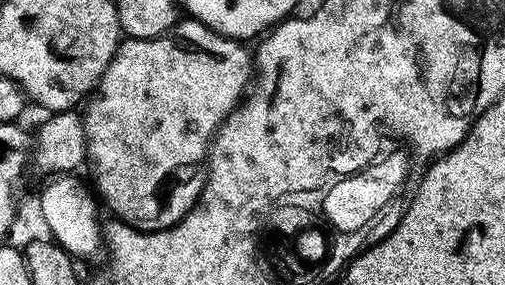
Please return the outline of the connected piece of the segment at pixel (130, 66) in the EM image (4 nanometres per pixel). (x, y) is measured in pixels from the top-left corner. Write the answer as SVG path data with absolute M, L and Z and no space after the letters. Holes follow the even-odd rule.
M180 21L169 36L162 38L128 37L99 81L99 89L85 106L87 157L89 169L95 173L94 189L102 205L107 205L116 219L144 232L174 228L190 215L191 207L203 195L215 136L227 123L227 118L240 109L242 102L239 101L248 97L256 73L252 51L247 51L242 41L216 40L217 36L205 24L186 21ZM195 42L211 43L206 50ZM170 178L171 206L159 214L159 189Z

